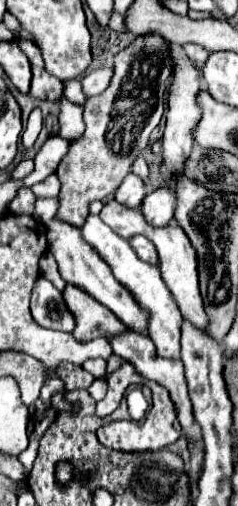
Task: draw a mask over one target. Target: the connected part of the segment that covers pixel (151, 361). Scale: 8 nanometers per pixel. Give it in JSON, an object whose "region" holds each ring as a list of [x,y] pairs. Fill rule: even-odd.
{"region":[[[124,331],[124,333],[118,333],[118,335],[110,335],[110,341],[108,341],[114,349],[116,355],[124,357],[126,361],[130,361],[138,373],[146,379],[154,379],[156,383],[160,383],[162,387],[168,389],[170,393],[170,399],[174,401],[174,407],[176,407],[176,415],[178,415],[178,421],[182,425],[182,431],[188,439],[188,443],[192,443],[194,439],[200,437],[198,429],[194,429],[194,415],[192,415],[192,403],[190,403],[190,397],[188,397],[188,389],[186,389],[186,379],[184,379],[184,367],[180,361],[174,361],[174,359],[162,359],[156,355],[154,351],[154,343],[150,337],[144,337],[144,335],[138,335],[134,331]]]}

